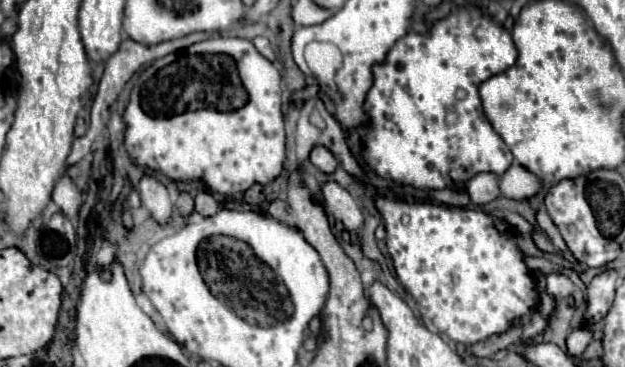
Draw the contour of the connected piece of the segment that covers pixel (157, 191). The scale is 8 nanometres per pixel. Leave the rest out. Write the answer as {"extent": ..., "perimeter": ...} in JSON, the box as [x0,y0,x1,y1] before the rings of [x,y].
{"extent":[138,174,172,224],"perimeter":[[[144,174],[140,178],[138,192],[140,192],[140,198],[142,198],[142,206],[152,214],[154,220],[158,220],[160,224],[170,220],[172,202],[170,202],[166,186],[160,180],[156,180],[154,176]]]}

